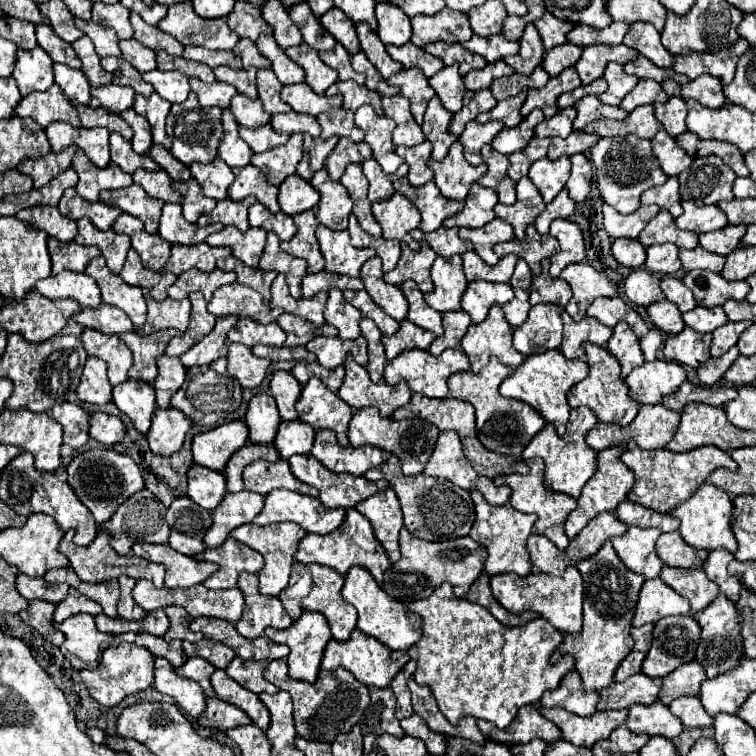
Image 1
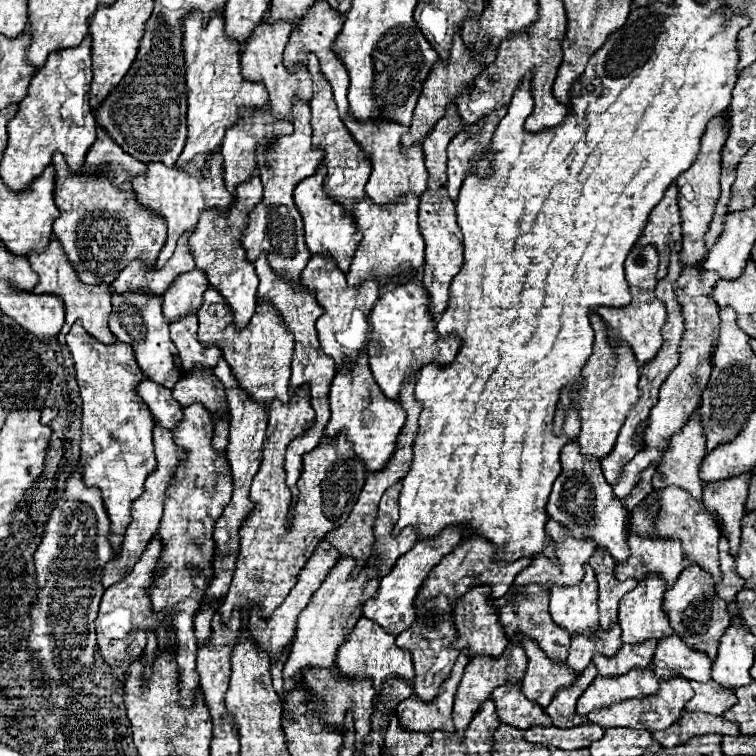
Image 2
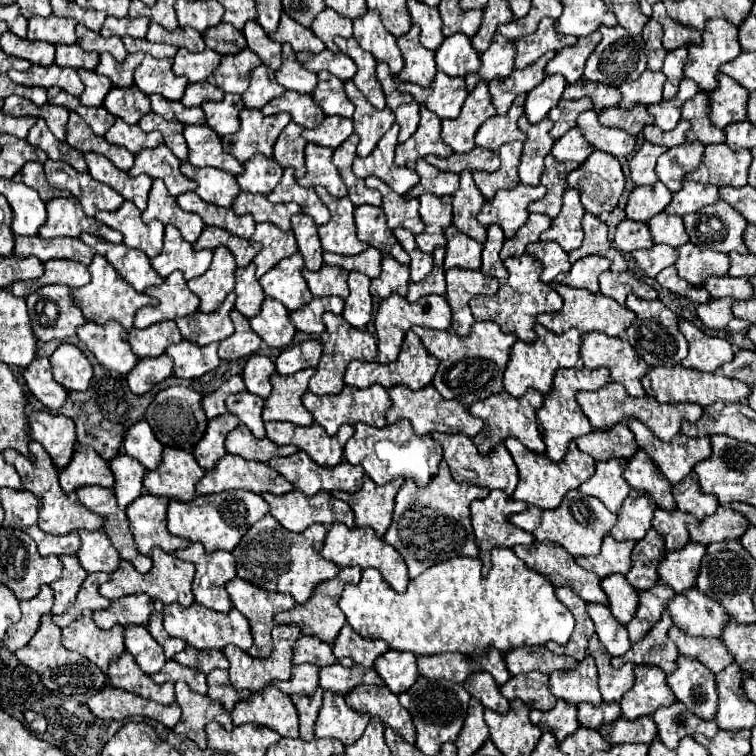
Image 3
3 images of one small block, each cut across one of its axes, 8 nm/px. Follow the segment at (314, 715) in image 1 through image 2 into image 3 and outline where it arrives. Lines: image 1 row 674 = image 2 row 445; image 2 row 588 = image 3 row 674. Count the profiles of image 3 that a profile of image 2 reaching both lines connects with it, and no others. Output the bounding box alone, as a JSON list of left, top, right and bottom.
[222,624,300,692]

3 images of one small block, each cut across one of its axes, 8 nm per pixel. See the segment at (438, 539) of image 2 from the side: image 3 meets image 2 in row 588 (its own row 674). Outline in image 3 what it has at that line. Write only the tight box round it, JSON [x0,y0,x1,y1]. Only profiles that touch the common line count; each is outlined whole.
[372,650,418,694]

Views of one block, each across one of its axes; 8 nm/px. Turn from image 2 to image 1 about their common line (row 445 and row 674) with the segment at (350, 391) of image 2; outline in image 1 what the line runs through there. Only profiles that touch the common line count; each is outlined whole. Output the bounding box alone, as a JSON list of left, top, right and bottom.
[322,630,410,688]

